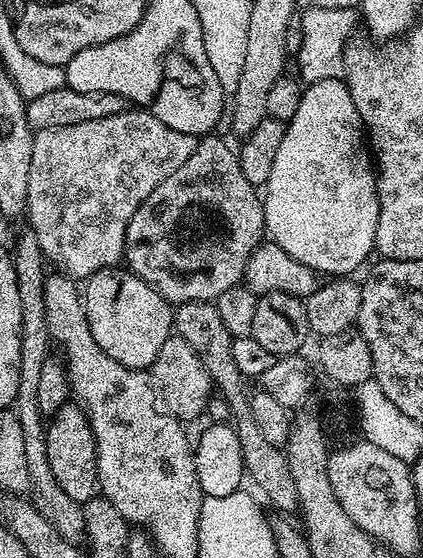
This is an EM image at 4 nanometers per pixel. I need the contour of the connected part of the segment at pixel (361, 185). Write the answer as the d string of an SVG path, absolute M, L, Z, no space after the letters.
M340 78L309 82L304 86L302 104L284 128L282 144L274 155L274 169L263 187L264 229L267 237L294 260L302 260L320 276L348 276L376 250L378 232L378 188L374 158L366 141L364 121L354 108L348 83Z

